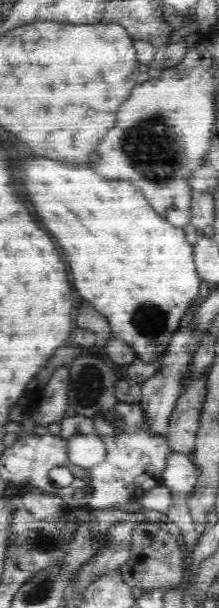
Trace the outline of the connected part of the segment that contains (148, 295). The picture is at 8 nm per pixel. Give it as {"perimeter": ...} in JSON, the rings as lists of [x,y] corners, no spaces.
{"perimeter":[[[25,157],[19,159],[17,173],[23,195],[31,201],[35,215],[39,215],[43,227],[47,227],[63,249],[77,293],[108,319],[114,337],[127,342],[141,361],[161,358],[173,334],[179,330],[181,317],[197,298],[203,280],[194,262],[193,246],[187,242],[183,228],[173,227],[157,215],[143,192],[131,183],[101,179],[87,165],[75,167],[53,159]]]}

